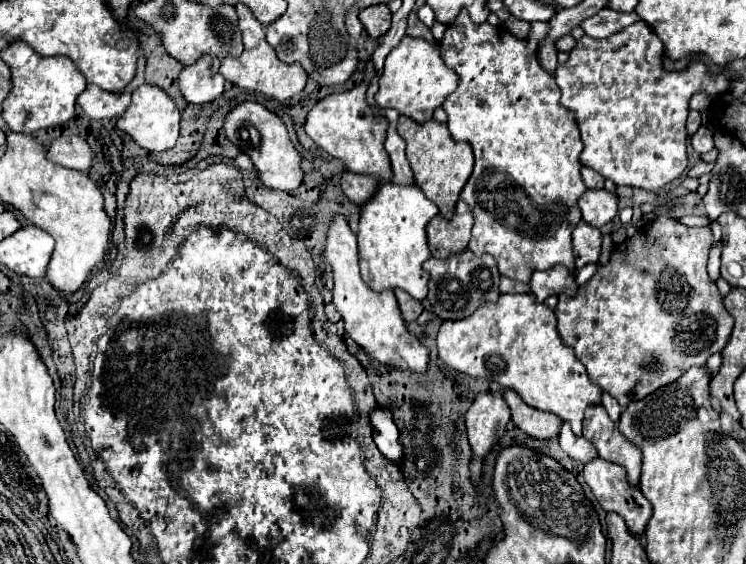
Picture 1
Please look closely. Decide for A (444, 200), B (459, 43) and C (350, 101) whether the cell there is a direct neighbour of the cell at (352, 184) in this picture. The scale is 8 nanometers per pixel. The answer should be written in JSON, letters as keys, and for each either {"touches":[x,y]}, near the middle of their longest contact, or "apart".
{"A":"apart","B":"apart","C":{"touches":[363,174]}}

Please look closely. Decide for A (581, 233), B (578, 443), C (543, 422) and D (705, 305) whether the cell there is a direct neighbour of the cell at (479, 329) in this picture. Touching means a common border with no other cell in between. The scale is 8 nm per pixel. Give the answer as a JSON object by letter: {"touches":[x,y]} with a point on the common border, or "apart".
{"A":"apart","B":{"touches":[572,429]},"C":{"touches":[534,406]},"D":{"touches":[574,353]}}

